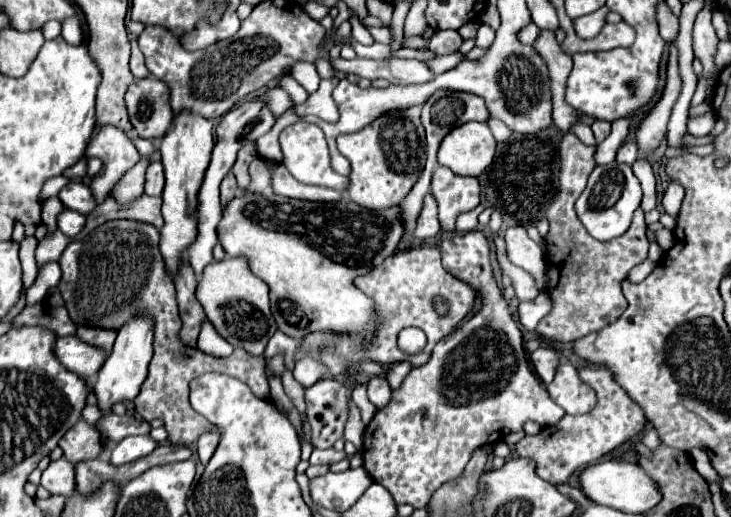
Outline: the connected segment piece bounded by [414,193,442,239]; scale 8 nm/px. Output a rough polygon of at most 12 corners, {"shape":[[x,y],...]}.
{"shape":[[432,193],[424,199],[424,213],[414,237],[430,239],[442,231]]}

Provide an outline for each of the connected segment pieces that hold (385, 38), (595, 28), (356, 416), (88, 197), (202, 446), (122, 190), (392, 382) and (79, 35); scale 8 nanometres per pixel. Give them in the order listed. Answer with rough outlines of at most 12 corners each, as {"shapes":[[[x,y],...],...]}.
{"shapes":[[[365,26],[375,42],[390,45],[393,37],[387,27]],[[608,7],[574,21],[584,39],[596,37],[606,23]],[[350,399],[344,439],[362,449],[364,423]],[[84,183],[60,191],[66,209],[90,215],[98,203]],[[218,433],[198,437],[198,457],[206,465],[216,451]],[[142,157],[110,191],[118,203],[144,195],[150,157]],[[410,363],[394,365],[386,375],[390,389],[402,385],[404,377],[412,371]],[[82,17],[62,23],[62,37],[70,45],[84,43]]]}

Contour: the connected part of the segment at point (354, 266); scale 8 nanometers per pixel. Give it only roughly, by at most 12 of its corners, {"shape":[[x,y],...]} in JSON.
{"shape":[[246,193],[218,237],[268,283],[282,333],[360,335],[354,285],[396,251],[398,207]]}

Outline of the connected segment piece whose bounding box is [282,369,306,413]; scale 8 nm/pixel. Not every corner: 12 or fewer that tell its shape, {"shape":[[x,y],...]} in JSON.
{"shape":[[290,369],[282,373],[284,391],[304,413],[304,389],[294,381]]}

